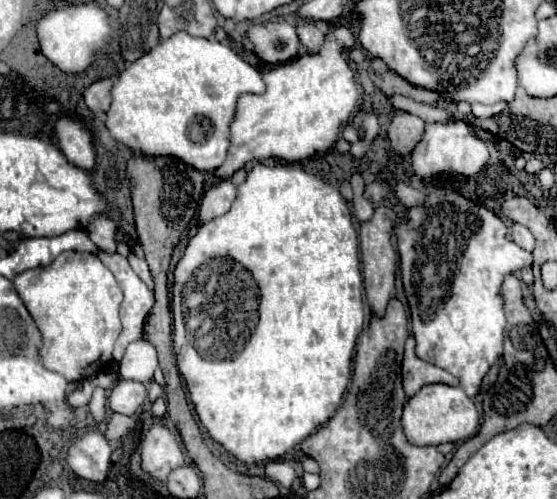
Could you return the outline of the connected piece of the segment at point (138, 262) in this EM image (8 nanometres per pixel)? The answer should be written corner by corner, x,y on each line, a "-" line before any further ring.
129,253
127,255
127,261
129,261
129,265
131,265
131,269
149,285
149,289
153,289
153,281
151,281
151,273
149,273
149,267
147,267
147,263
145,263
145,259
139,259
137,255
133,255
133,253

